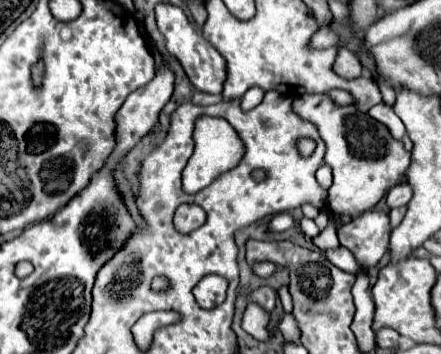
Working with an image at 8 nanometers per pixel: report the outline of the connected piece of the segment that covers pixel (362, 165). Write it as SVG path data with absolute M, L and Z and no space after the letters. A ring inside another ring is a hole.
M325 94L299 96L299 98L295 98L293 108L295 108L295 112L299 116L311 120L319 128L319 134L321 134L321 138L327 144L325 164L329 164L331 170L333 170L333 184L329 188L327 208L335 216L339 216L339 214L349 214L351 218L359 216L361 212L373 208L387 194L389 188L393 188L395 184L399 184L401 180L405 180L405 170L407 170L407 166L411 162L409 152L405 152L403 142L393 140L391 134L387 132L387 128L383 128L383 124L379 124L377 120L373 120L369 114L359 112L355 106L337 106Z

